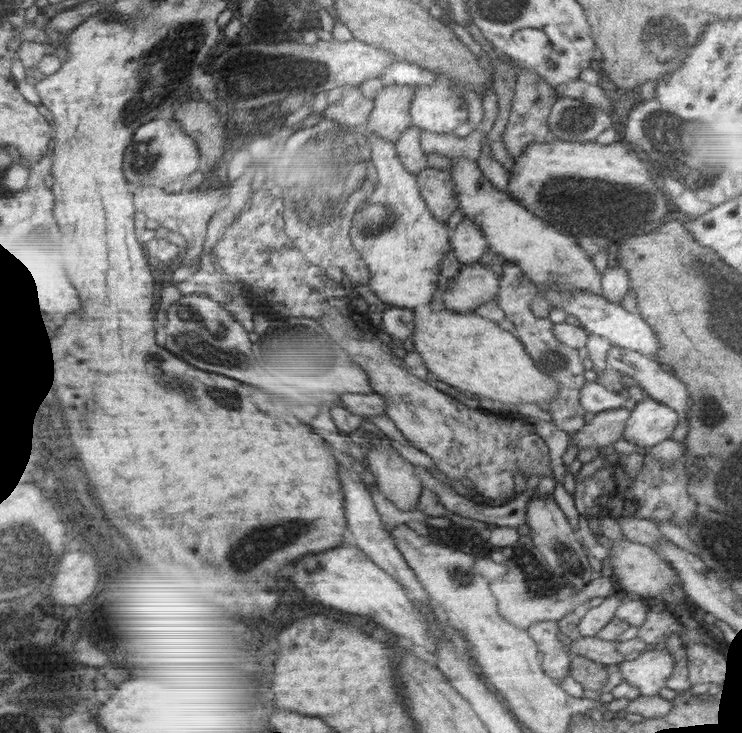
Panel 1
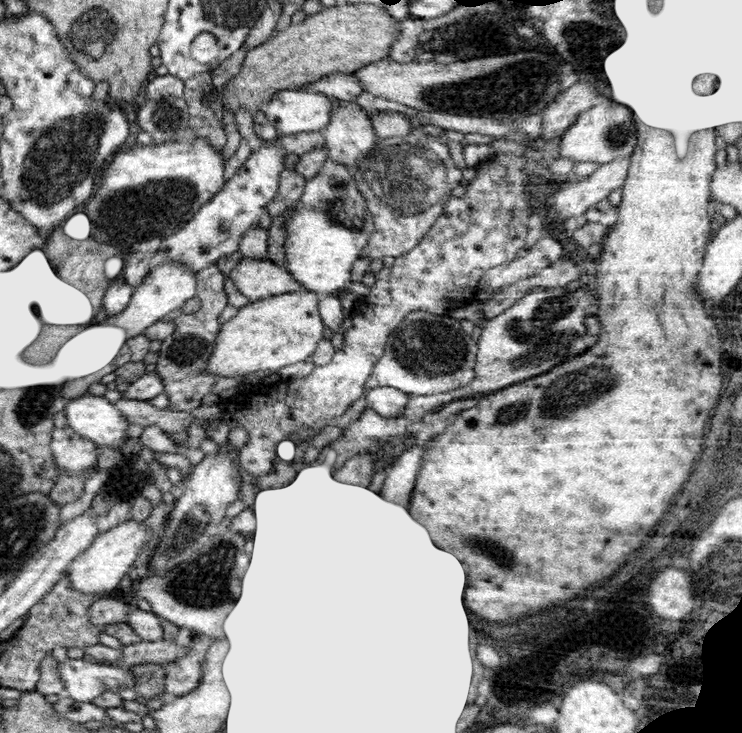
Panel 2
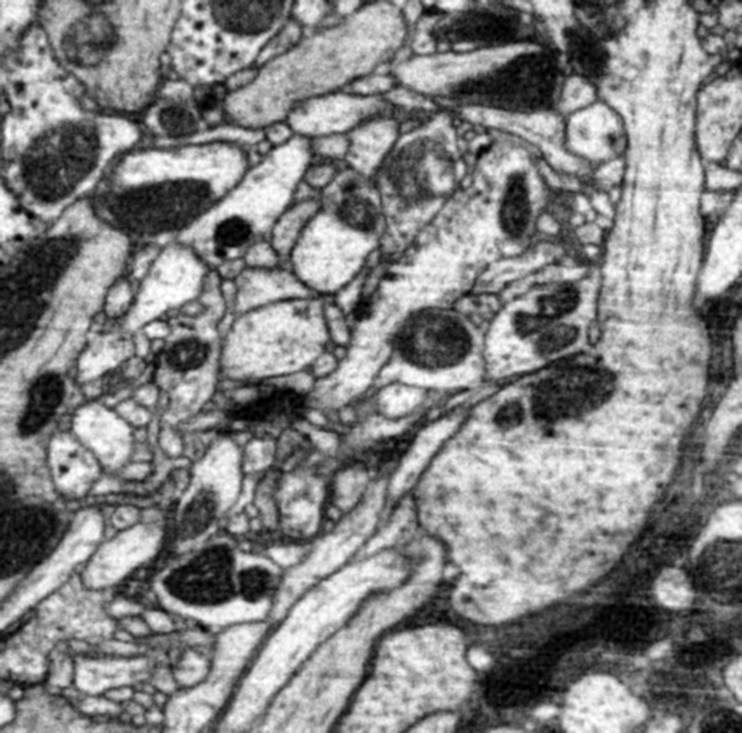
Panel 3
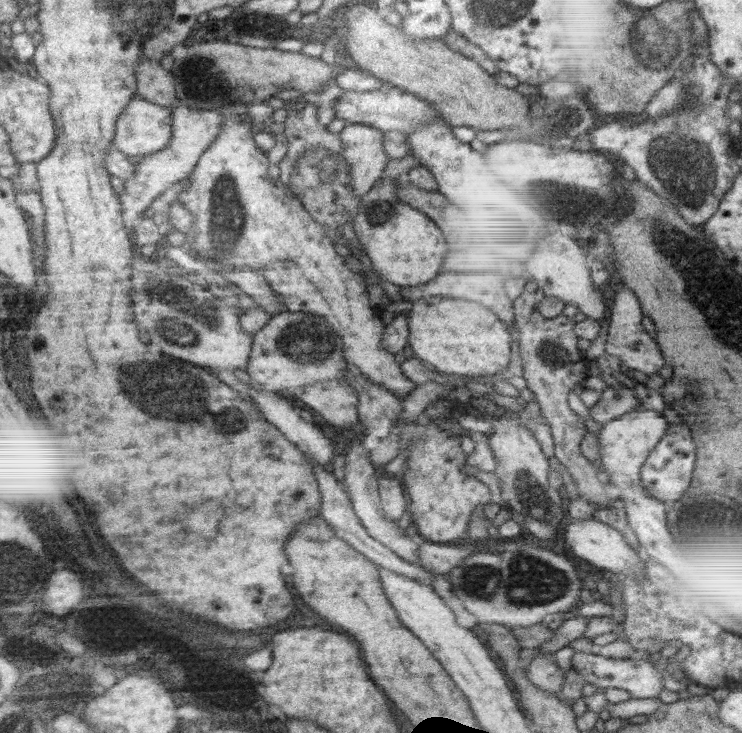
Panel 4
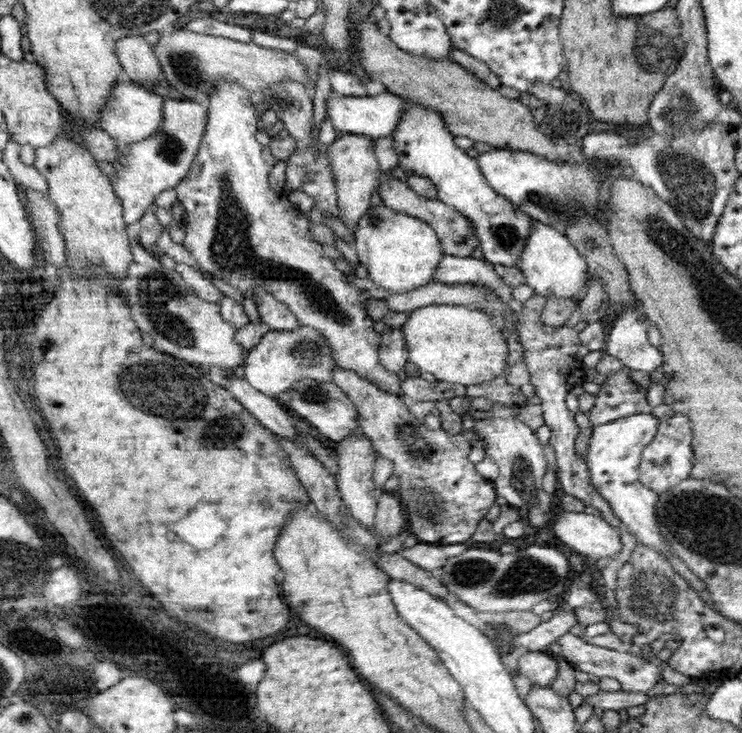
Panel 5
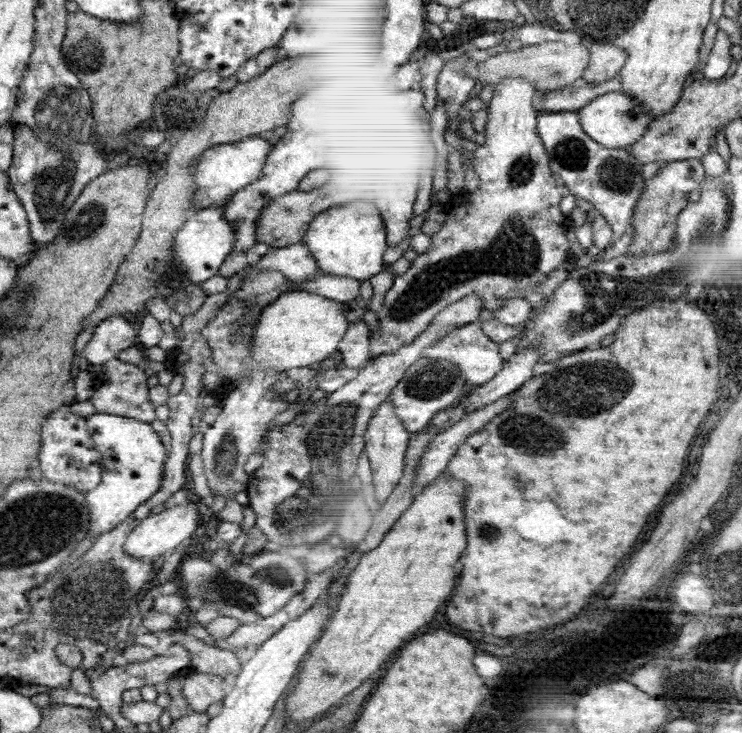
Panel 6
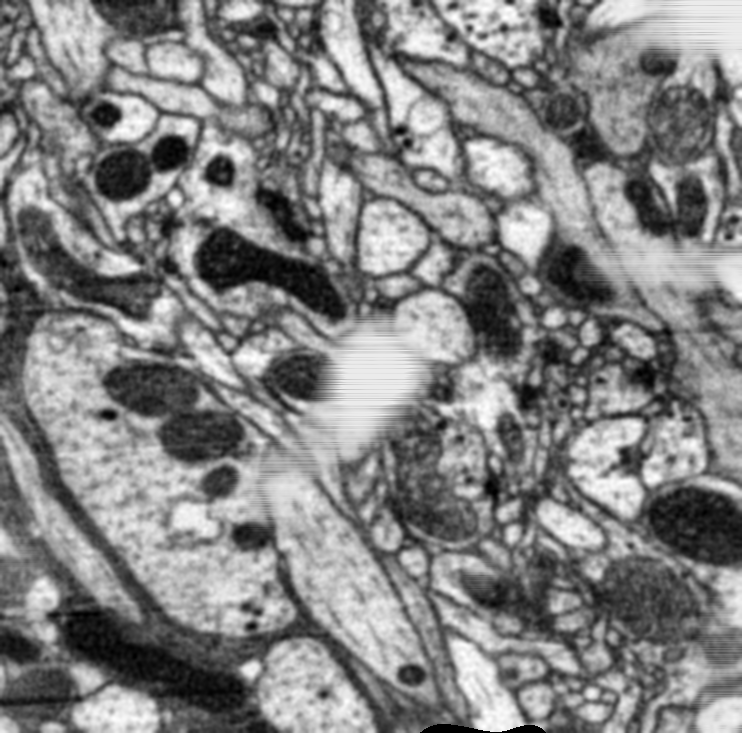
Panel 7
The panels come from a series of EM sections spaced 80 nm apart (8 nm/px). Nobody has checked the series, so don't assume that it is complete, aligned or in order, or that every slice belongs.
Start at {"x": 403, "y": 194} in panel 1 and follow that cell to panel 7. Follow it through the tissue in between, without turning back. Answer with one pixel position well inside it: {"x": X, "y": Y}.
{"x": 392, "y": 238}

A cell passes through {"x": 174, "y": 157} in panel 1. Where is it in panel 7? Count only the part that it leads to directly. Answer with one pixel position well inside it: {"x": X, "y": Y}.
{"x": 119, "y": 119}

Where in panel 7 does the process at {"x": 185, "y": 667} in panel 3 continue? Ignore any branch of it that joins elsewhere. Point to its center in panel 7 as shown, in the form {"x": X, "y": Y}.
{"x": 538, "y": 700}

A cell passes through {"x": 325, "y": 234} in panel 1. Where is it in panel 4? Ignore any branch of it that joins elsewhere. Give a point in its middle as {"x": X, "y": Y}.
{"x": 314, "y": 168}

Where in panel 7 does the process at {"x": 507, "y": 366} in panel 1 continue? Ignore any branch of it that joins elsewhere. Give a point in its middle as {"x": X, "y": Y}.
{"x": 432, "y": 325}

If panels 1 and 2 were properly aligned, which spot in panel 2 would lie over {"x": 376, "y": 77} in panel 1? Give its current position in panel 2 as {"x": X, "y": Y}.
{"x": 358, "y": 94}

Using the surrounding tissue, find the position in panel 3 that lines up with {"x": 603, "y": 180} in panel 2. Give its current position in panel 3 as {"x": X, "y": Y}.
{"x": 597, "y": 184}

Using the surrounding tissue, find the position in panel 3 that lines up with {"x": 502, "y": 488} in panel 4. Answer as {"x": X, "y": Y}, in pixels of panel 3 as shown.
{"x": 239, "y": 488}

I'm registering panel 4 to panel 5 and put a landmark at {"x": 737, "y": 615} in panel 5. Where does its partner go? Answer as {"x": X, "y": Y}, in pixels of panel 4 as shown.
{"x": 740, "y": 623}

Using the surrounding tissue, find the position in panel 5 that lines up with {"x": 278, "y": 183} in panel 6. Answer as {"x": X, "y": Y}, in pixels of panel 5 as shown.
{"x": 462, "y": 192}

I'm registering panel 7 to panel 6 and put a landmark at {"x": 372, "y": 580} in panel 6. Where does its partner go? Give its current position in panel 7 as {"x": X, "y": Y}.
{"x": 369, "y": 580}

